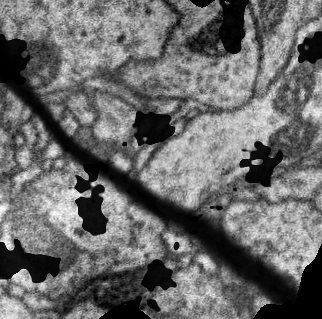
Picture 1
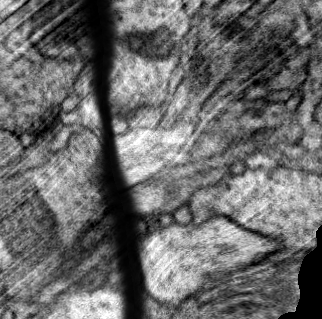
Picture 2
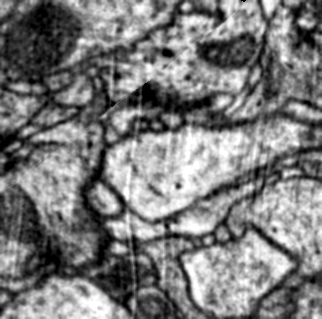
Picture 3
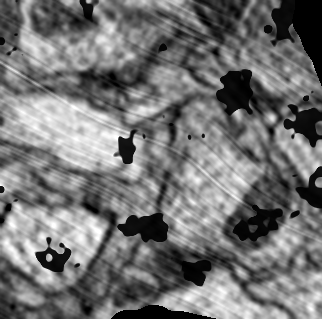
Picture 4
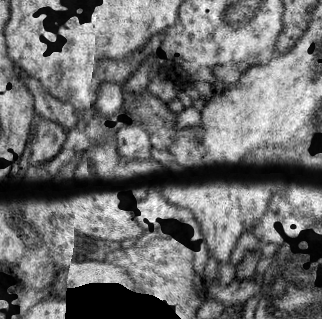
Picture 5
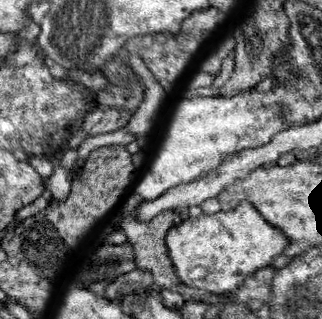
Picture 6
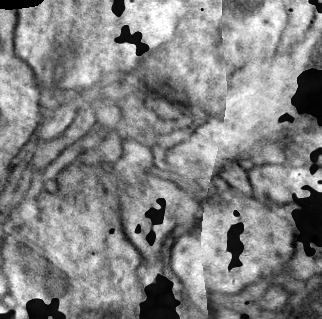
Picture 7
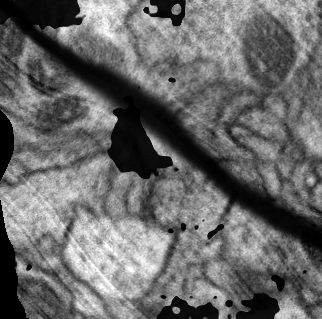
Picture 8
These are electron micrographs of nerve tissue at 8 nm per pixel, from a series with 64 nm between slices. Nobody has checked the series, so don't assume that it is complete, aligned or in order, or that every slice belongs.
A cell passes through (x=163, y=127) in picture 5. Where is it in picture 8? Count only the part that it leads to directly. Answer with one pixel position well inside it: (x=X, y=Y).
(x=194, y=123)

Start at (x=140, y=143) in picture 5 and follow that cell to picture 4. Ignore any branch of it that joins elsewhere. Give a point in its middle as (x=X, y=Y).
(x=160, y=161)

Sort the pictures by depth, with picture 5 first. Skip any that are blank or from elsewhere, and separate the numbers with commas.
5, 7, 1, 8, 4, 6, 3, 2

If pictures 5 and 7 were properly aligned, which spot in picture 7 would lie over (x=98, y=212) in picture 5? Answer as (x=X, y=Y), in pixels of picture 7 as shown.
(x=113, y=279)

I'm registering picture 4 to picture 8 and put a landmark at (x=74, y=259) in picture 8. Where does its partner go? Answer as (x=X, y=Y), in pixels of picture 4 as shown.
(x=12, y=250)

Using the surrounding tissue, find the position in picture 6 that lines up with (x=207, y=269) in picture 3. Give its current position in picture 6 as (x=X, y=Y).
(x=193, y=244)

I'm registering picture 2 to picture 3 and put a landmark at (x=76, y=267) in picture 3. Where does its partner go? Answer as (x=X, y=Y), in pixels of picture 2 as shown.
(x=98, y=281)

